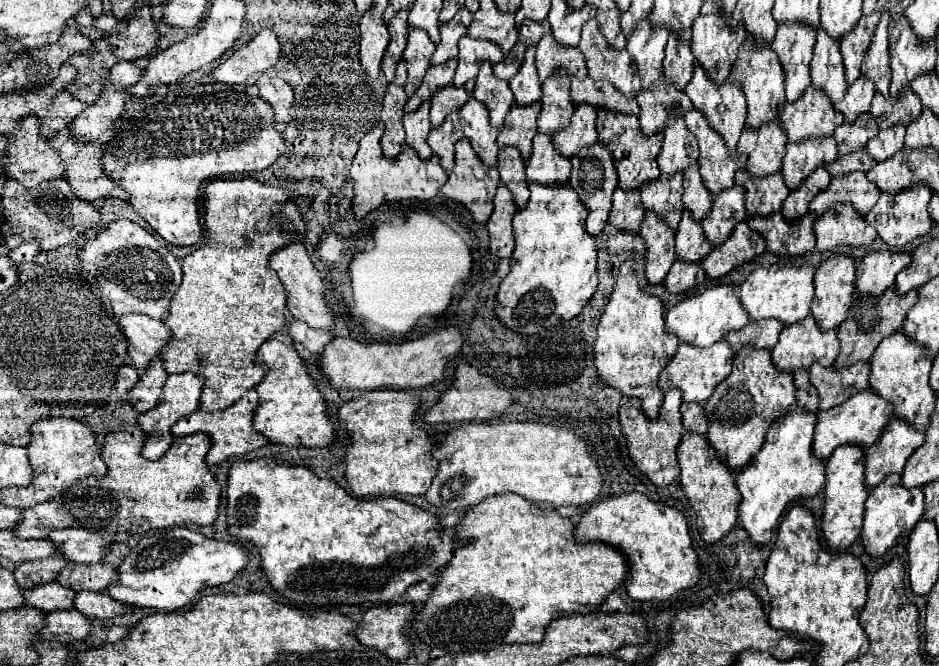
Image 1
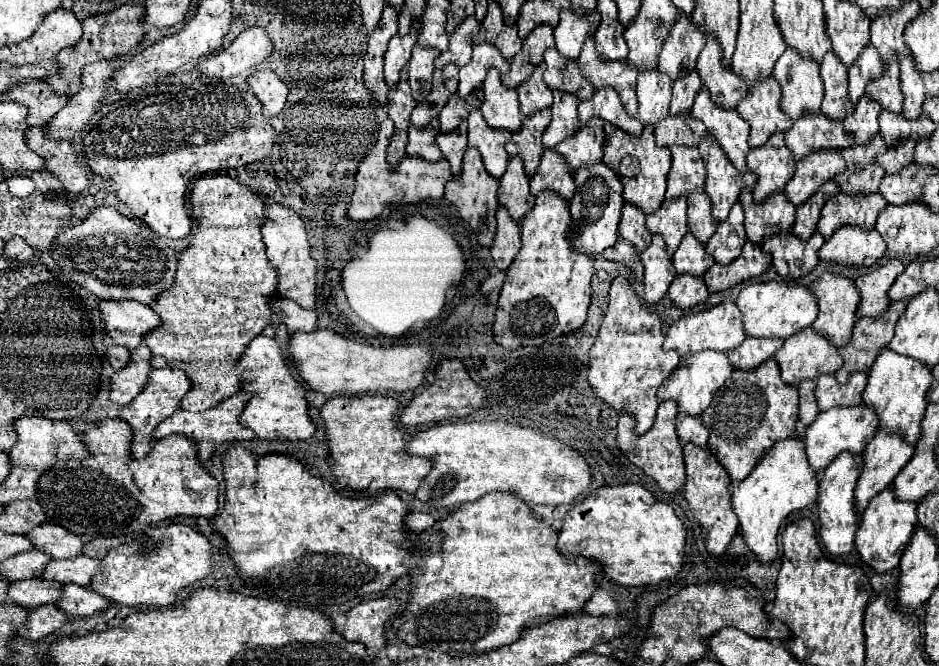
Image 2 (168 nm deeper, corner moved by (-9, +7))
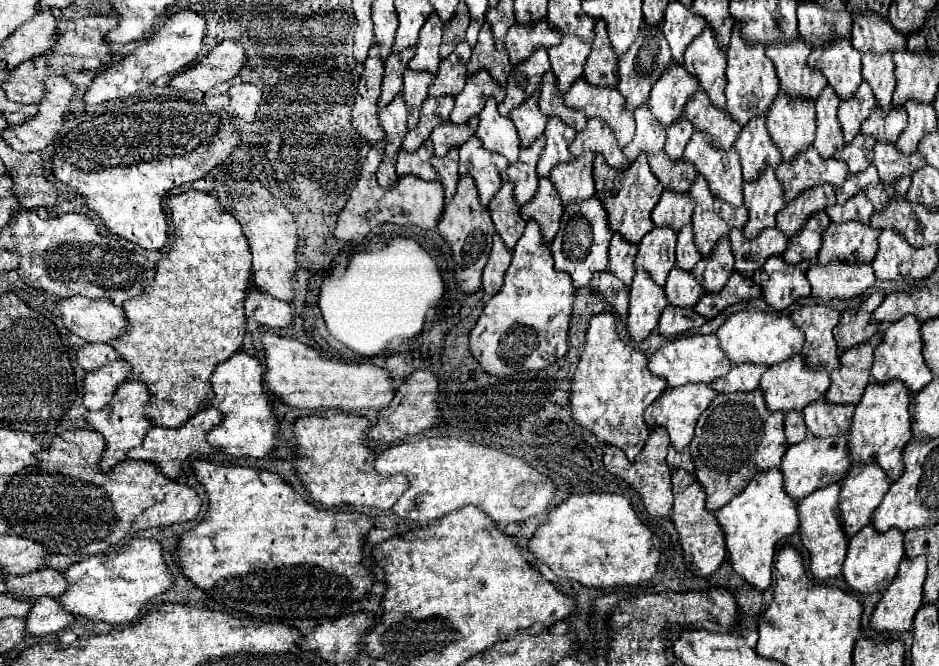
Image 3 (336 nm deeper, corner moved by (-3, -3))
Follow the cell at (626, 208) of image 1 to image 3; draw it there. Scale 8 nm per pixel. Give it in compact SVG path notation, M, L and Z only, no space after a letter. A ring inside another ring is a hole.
M613 234L611 238L611 246L609 246L609 272L615 274L627 288L633 280L635 268L635 254L637 254L637 246L635 244L627 244L621 240L619 234Z

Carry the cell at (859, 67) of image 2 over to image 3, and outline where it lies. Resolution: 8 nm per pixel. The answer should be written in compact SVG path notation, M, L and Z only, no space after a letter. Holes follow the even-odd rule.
M865 82L859 86L859 90L855 92L853 98L841 102L841 106L839 106L839 124L841 124L841 130L843 130L845 144L853 142L855 134L861 128L861 122L871 116L875 106L877 104L875 104L873 92Z

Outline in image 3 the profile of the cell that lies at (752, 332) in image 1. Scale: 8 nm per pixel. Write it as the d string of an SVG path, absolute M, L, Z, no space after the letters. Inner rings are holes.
M739 364L729 370L729 374L717 382L711 384L711 388L717 394L731 394L731 392L751 392L759 386L761 374L767 370L767 366L757 364Z

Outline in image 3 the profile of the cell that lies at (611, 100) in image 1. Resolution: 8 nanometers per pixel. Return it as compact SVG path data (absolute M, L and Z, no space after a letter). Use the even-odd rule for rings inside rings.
M591 118L587 122L587 128L581 134L577 134L575 142L571 144L573 158L579 158L587 150L601 154L605 162L615 170L625 170L629 166L623 152L617 148L617 138L609 130L609 126L605 126L605 122L601 122L599 118Z

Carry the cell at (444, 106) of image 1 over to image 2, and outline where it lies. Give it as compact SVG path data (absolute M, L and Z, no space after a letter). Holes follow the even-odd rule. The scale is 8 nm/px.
M471 92L467 98L461 98L459 94L451 96L451 100L447 100L447 104L443 106L443 110L439 114L441 132L455 130L459 126L459 122L465 120L469 116L469 112L477 106L481 106L481 100L477 98L475 92Z

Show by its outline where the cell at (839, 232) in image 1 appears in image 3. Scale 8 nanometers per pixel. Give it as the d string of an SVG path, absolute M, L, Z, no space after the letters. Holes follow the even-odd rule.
M831 262L827 266L811 266L807 270L807 280L811 284L811 296L817 296L821 300L849 300L865 294L875 284L875 274L871 270L871 264Z

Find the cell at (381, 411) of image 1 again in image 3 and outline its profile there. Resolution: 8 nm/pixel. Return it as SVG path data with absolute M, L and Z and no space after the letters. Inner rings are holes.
M317 412L295 420L293 434L297 440L297 460L293 468L317 504L325 508L369 506L389 510L407 490L409 484L403 474L381 476L373 470L373 450L363 444L367 440L367 430L367 418L345 412Z

